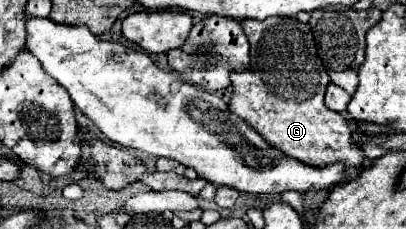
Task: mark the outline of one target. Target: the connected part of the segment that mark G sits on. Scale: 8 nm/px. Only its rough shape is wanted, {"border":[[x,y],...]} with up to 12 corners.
{"border":[[244,20],[230,112],[294,160],[364,170],[308,24]]}

